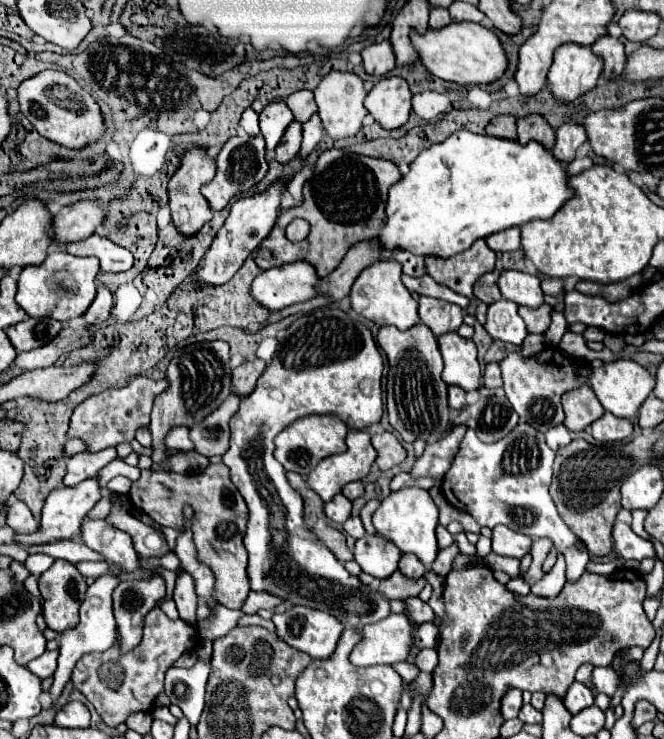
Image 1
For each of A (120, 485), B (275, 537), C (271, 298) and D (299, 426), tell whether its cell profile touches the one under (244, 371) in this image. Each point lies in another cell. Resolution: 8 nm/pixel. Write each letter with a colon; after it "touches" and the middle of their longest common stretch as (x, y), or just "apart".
A: apart
B: touches (255, 384)
C: apart
D: apart

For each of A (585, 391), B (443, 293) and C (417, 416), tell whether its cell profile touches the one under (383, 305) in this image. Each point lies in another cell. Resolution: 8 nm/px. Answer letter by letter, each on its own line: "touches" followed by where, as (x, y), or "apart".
A: apart
B: touches (406, 287)
C: touches (398, 329)

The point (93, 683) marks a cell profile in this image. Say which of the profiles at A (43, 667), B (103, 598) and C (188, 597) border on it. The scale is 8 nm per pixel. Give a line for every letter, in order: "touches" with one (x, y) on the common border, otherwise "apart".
A: apart
B: touches (90, 652)
C: touches (187, 622)

